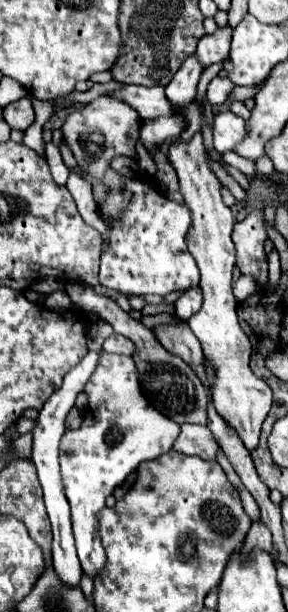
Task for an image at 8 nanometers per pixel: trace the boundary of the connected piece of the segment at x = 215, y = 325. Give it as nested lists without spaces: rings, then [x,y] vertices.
[[[196,133],[190,143],[174,143],[168,149],[168,161],[178,173],[180,193],[184,195],[184,203],[192,211],[194,221],[188,235],[188,249],[192,251],[192,257],[196,259],[202,275],[200,289],[204,293],[204,305],[198,313],[188,319],[188,327],[202,343],[204,359],[214,371],[212,401],[216,411],[236,429],[246,449],[252,451],[258,445],[260,427],[272,407],[272,389],[262,379],[258,379],[248,367],[252,343],[240,327],[236,313],[238,303],[232,295],[232,269],[236,263],[236,249],[232,243],[234,215],[230,207],[222,201],[222,183],[210,167],[200,133]]]

